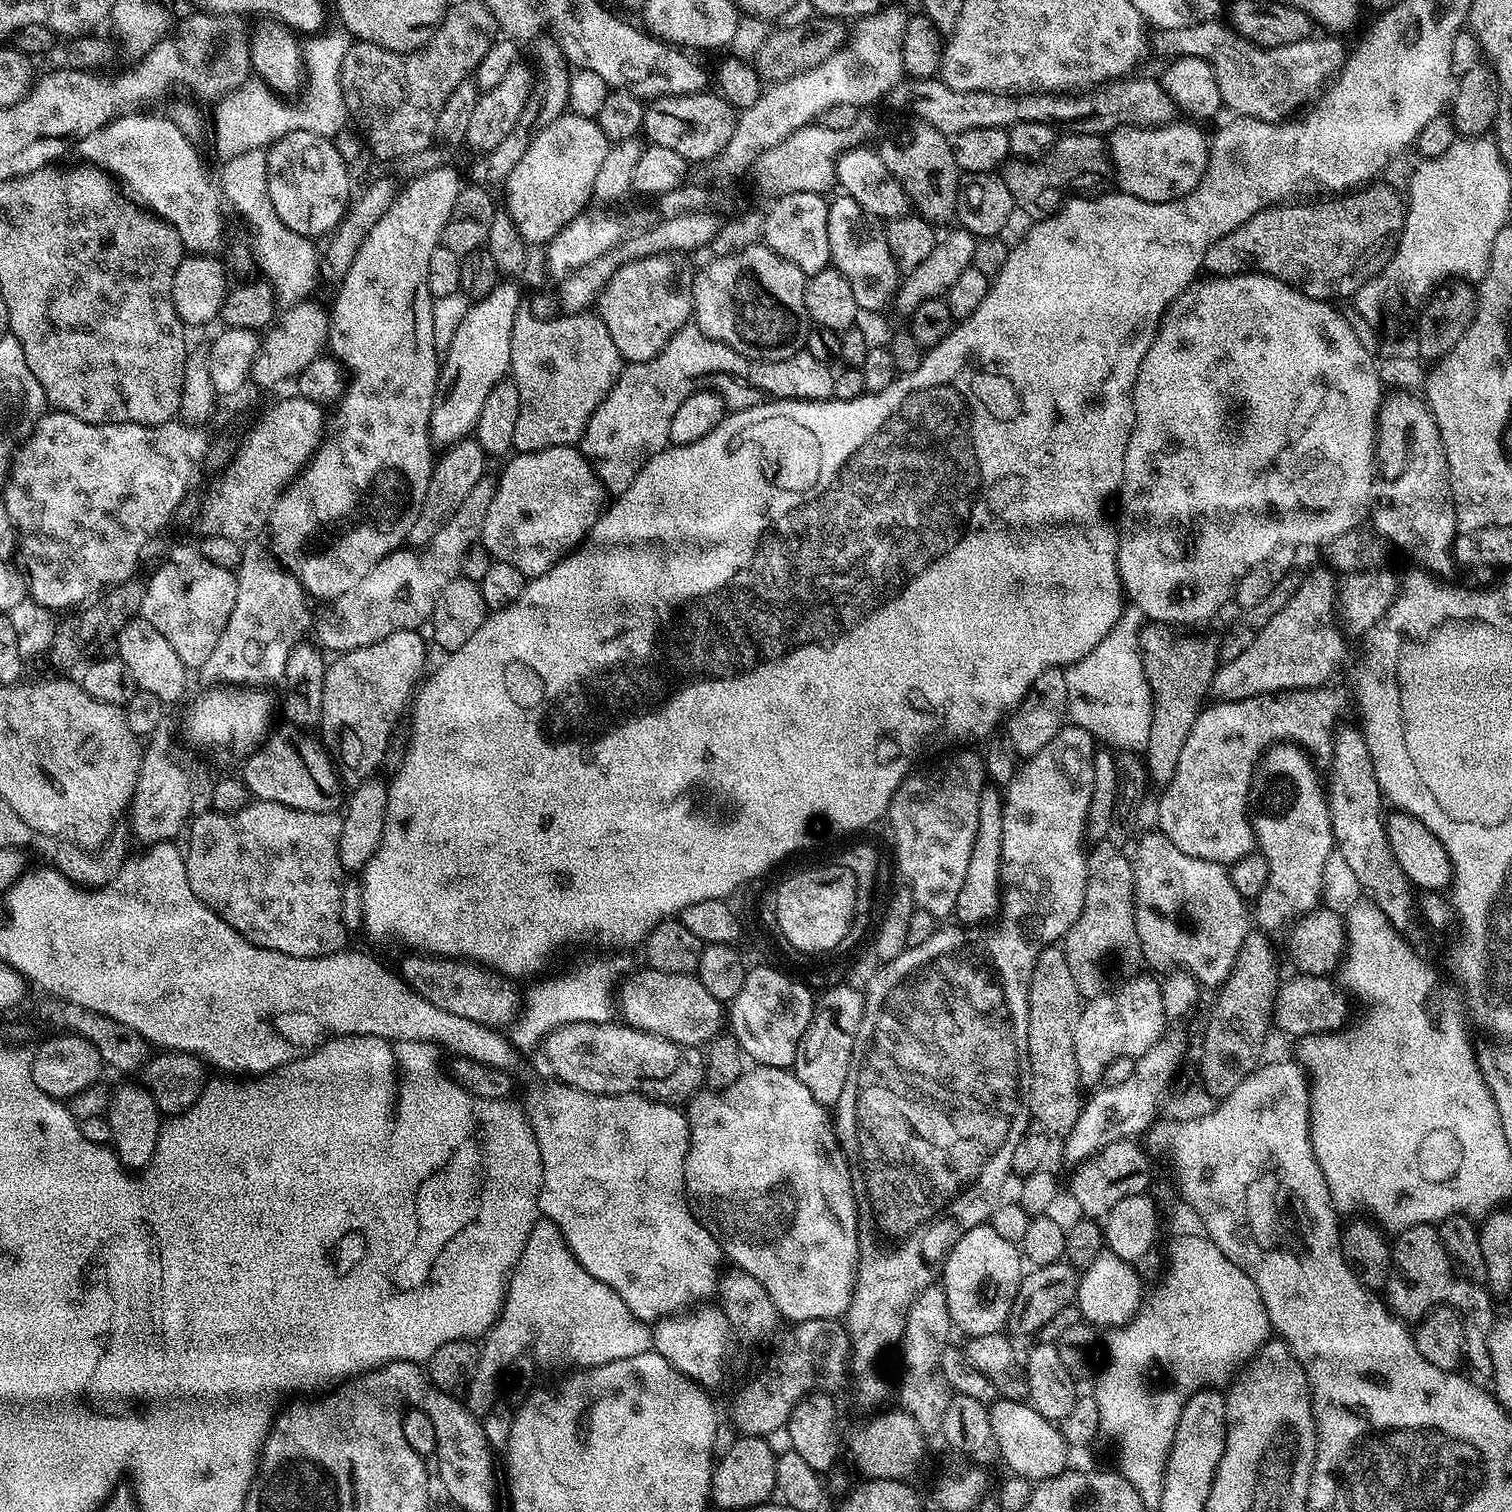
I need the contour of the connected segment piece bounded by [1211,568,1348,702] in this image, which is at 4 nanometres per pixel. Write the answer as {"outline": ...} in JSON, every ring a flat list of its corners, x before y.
{"outline":[[1328,568,1304,572,1298,590,1282,610,1255,629,1256,637,1238,658,1225,660,1212,679,1211,695,1217,701,1245,700,1297,688,1323,688,1344,664,1348,644,1338,623,1338,580]]}

